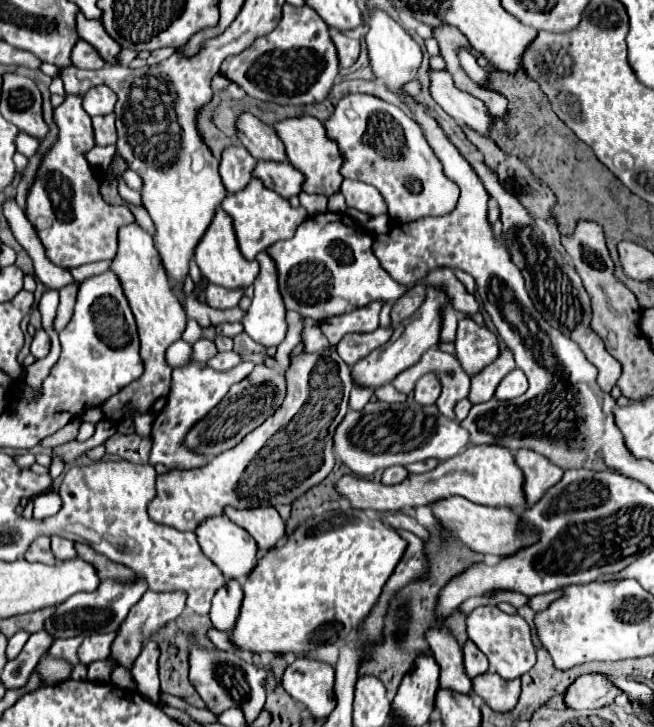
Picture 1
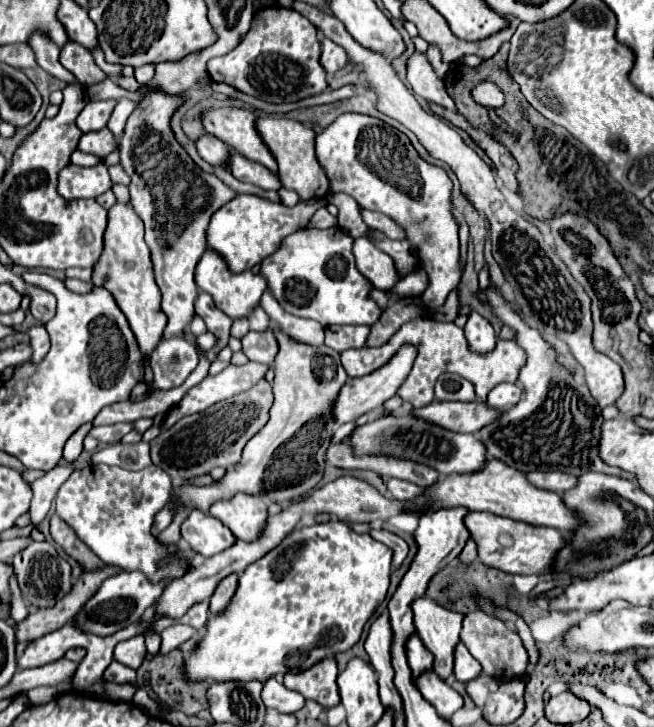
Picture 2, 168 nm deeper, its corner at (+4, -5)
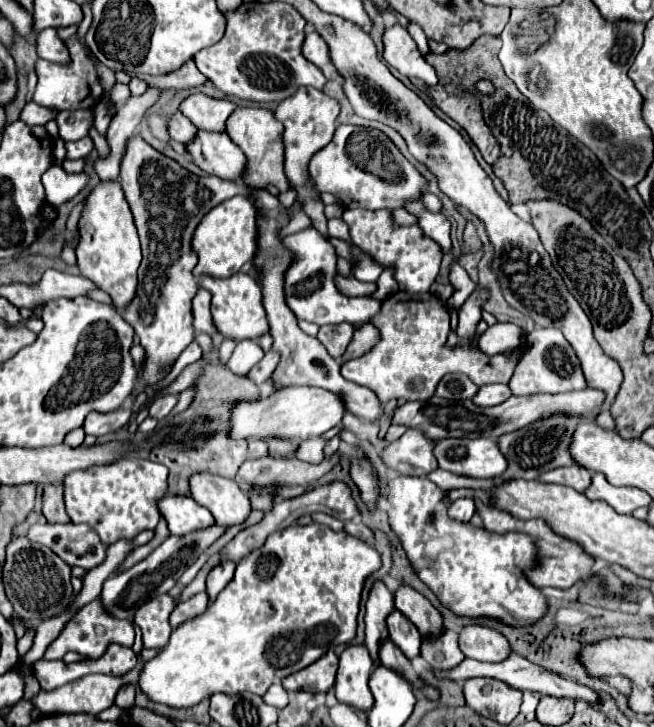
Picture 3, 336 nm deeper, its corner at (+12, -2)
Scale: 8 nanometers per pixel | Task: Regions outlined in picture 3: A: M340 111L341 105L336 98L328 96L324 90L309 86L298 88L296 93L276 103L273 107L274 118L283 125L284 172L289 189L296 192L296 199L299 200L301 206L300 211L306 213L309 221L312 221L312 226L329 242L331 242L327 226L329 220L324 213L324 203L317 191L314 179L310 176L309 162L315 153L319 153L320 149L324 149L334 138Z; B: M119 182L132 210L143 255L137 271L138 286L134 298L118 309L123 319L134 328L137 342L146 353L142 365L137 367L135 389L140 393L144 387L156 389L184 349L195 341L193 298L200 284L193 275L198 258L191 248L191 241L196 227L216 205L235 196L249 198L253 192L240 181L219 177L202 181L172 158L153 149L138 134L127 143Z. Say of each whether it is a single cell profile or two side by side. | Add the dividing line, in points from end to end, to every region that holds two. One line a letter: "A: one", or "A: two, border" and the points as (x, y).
A: one
B: one

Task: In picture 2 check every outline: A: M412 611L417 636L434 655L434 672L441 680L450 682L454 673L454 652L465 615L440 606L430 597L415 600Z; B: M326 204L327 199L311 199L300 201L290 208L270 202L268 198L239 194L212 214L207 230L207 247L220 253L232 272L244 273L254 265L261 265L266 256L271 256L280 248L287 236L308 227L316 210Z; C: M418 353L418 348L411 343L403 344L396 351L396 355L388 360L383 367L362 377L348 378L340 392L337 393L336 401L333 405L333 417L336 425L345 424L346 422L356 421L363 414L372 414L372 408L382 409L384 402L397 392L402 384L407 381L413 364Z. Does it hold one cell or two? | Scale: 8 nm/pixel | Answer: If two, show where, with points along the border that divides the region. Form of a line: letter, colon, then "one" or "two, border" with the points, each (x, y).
A: one
B: one
C: one

